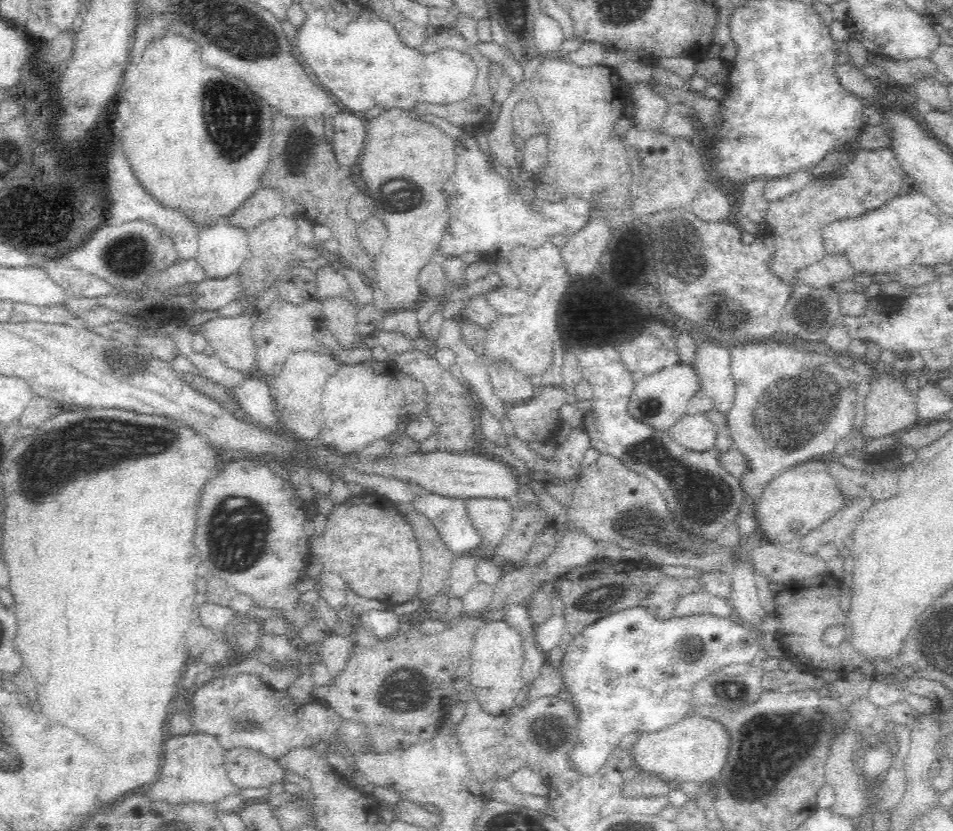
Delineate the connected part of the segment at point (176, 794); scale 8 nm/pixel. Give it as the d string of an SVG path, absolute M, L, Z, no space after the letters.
M201 733L169 738L163 744L164 766L156 782L150 785L147 794L156 800L174 804L189 801L211 804L211 802L220 802L226 796L240 795L242 788L236 786L226 774L223 751L214 741L214 737Z

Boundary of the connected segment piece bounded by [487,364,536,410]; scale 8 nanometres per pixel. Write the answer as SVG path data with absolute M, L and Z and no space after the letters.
M494 364L492 368L487 368L487 374L492 390L496 394L494 398L498 398L504 410L536 397L532 386L526 380L522 382L518 373L514 374L514 369L506 369Z

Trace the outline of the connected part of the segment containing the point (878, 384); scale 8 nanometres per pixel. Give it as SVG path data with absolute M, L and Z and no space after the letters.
M881 374L878 380L870 385L867 395L864 396L864 424L859 428L861 436L868 440L886 437L890 434L912 428L915 425L916 407L914 395L903 388L903 383L893 379L892 376Z

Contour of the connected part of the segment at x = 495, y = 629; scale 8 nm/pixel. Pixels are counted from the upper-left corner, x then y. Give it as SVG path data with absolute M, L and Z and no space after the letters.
M501 621L489 622L476 633L475 645L467 659L465 675L470 672L470 686L482 710L490 716L506 714L514 706L514 698L522 690L522 651L518 633Z

